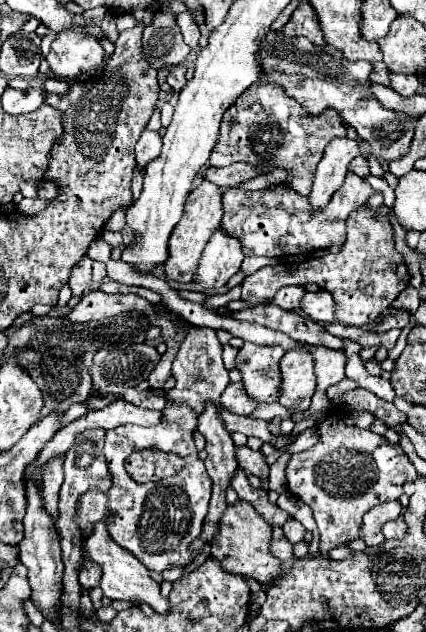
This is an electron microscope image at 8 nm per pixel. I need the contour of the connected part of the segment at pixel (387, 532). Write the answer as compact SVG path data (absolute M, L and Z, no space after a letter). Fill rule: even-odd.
M403 517L385 523L383 535L385 535L385 539L403 539L407 535L407 523L403 521Z

